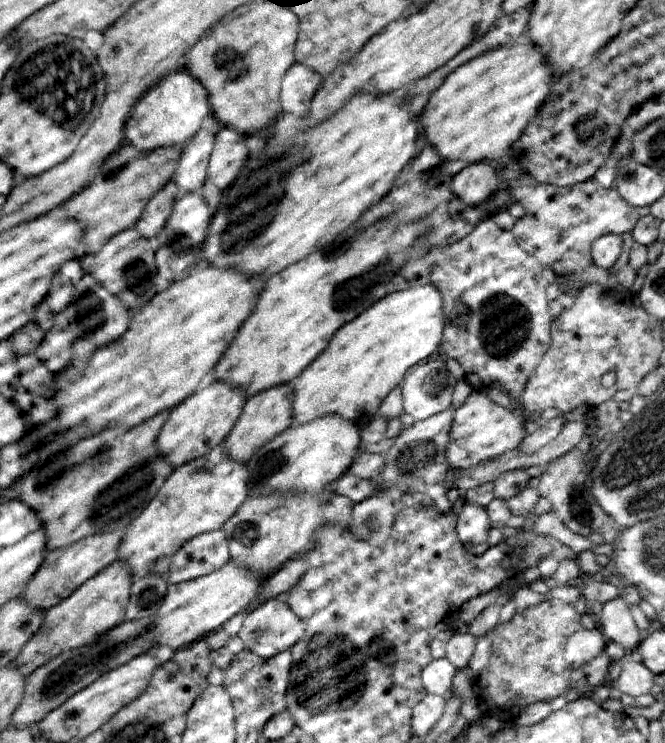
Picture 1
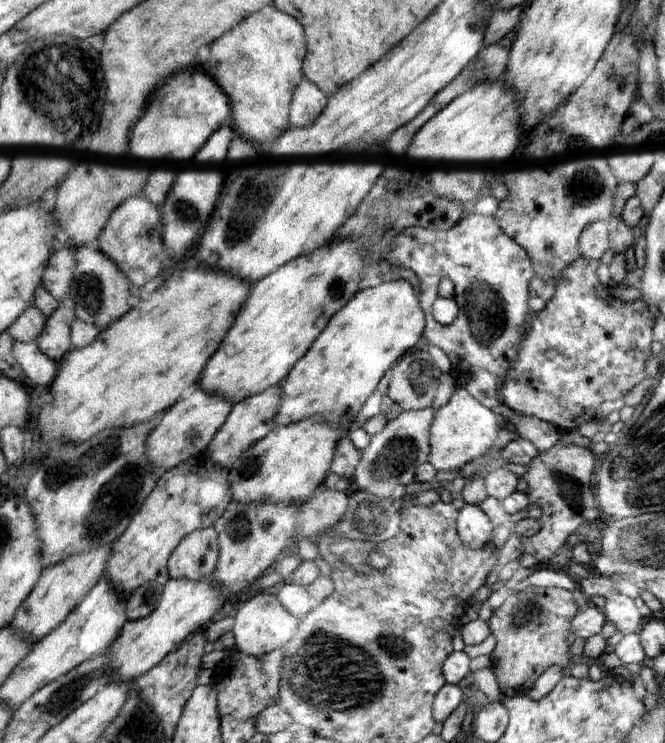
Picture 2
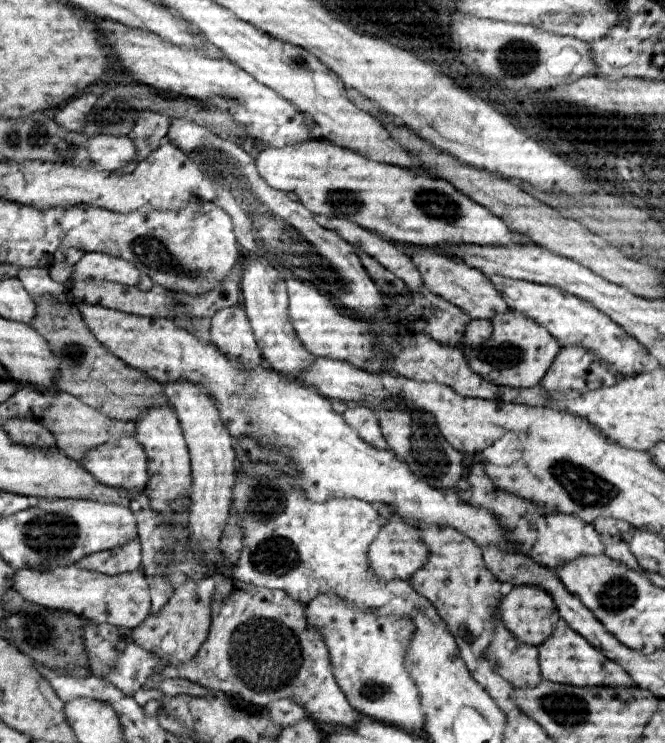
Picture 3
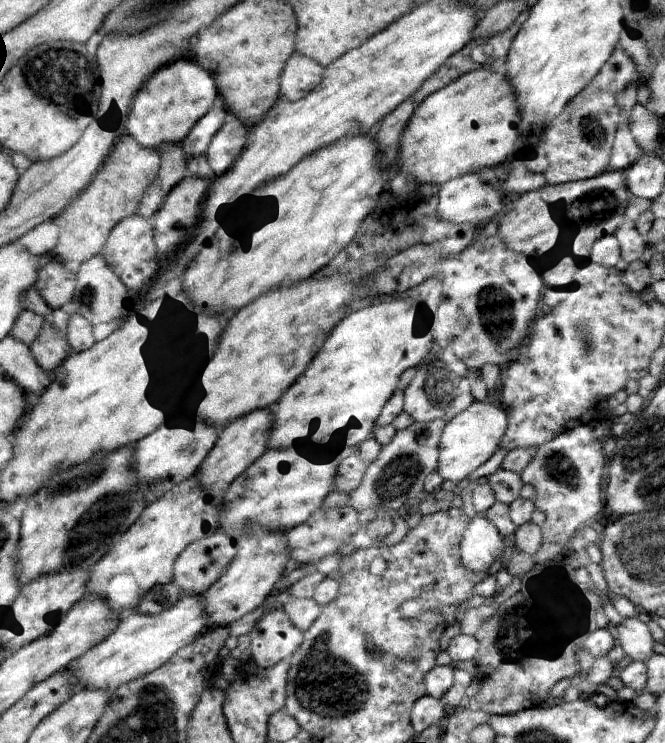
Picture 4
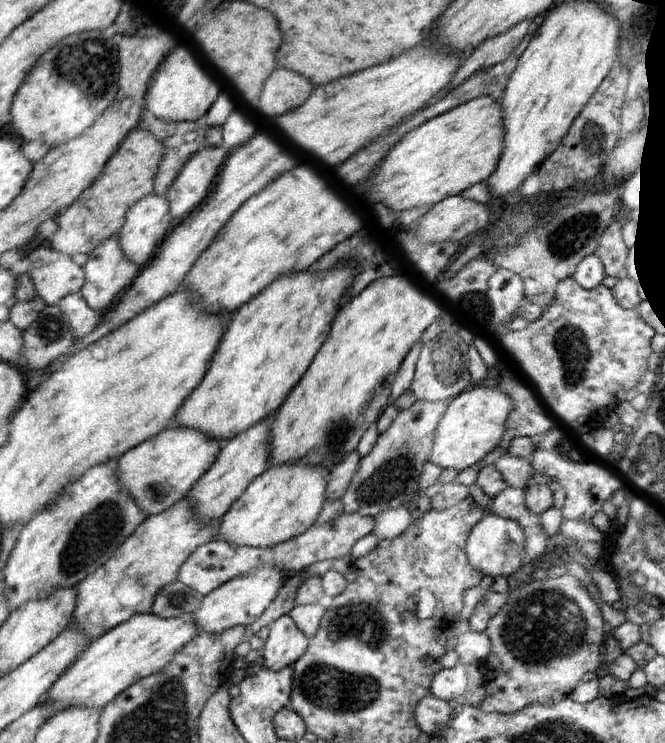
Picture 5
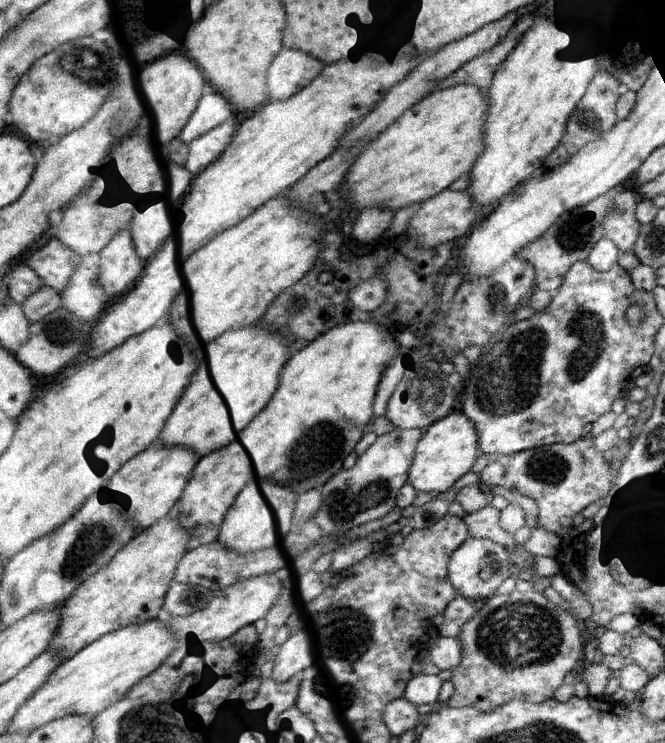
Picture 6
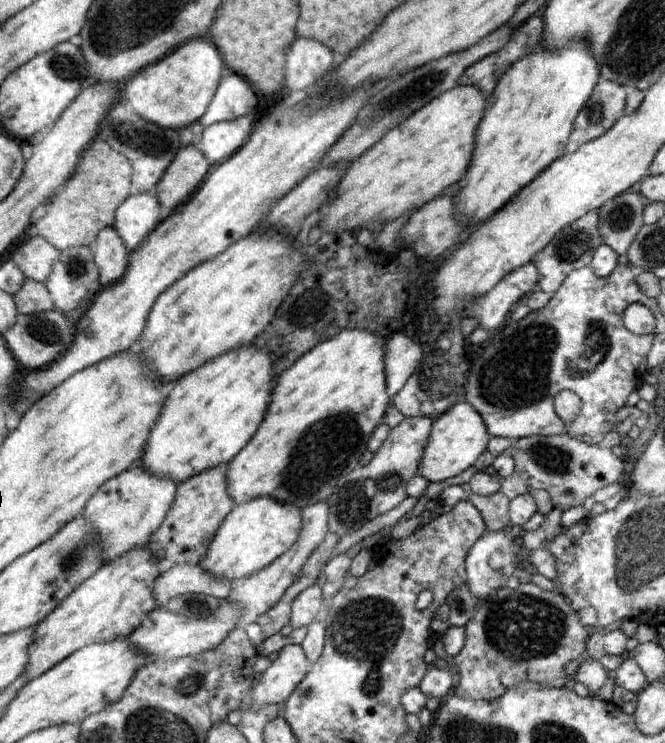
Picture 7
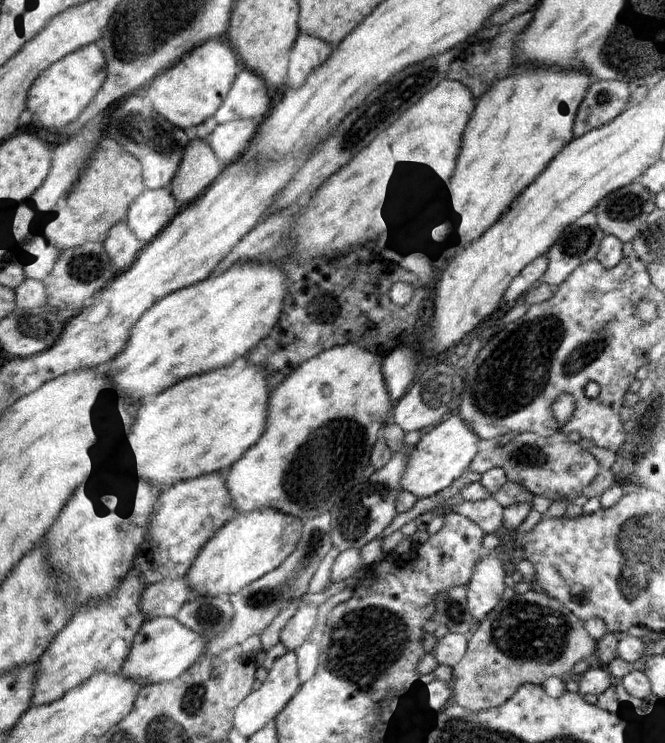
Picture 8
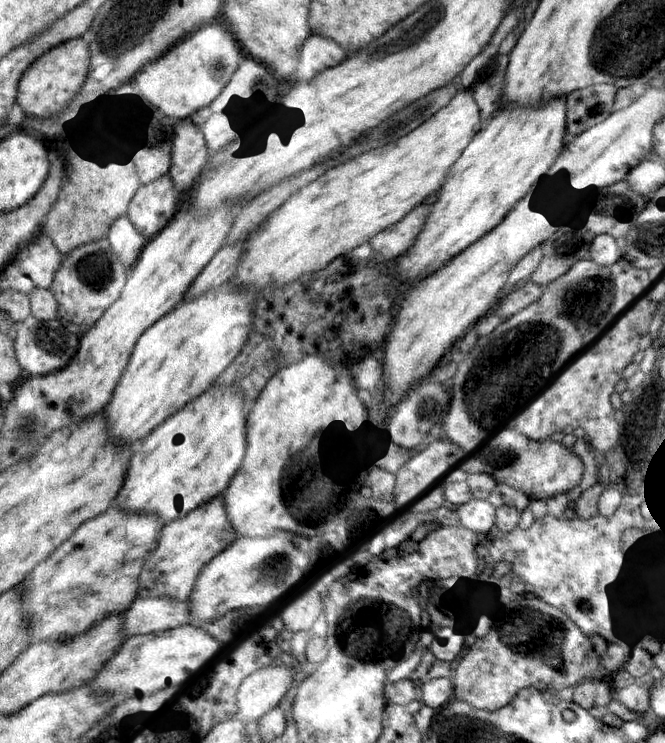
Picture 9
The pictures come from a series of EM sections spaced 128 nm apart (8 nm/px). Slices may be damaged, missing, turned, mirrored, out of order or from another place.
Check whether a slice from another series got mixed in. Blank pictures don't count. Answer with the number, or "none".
3

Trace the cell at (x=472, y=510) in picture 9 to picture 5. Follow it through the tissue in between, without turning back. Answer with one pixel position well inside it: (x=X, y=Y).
(x=509, y=503)

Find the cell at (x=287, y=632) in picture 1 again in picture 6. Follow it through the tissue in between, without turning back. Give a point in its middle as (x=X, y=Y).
(x=298, y=654)

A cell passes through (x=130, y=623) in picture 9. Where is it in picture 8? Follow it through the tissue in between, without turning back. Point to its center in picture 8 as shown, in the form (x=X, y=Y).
(x=166, y=599)

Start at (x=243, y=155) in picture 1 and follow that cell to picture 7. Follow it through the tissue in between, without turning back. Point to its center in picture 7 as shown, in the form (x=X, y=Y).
(x=224, y=139)

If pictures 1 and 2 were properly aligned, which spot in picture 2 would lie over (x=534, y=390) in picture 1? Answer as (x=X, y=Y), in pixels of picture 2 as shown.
(x=522, y=391)

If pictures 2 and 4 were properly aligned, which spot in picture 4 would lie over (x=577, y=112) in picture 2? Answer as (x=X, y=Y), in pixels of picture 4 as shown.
(x=587, y=98)

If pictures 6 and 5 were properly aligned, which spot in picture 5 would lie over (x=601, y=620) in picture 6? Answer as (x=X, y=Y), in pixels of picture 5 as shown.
(x=627, y=610)

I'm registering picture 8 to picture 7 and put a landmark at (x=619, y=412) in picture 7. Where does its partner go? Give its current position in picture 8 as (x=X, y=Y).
(x=612, y=409)

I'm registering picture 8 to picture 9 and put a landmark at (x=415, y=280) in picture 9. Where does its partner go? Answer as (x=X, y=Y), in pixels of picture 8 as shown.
(x=432, y=283)

